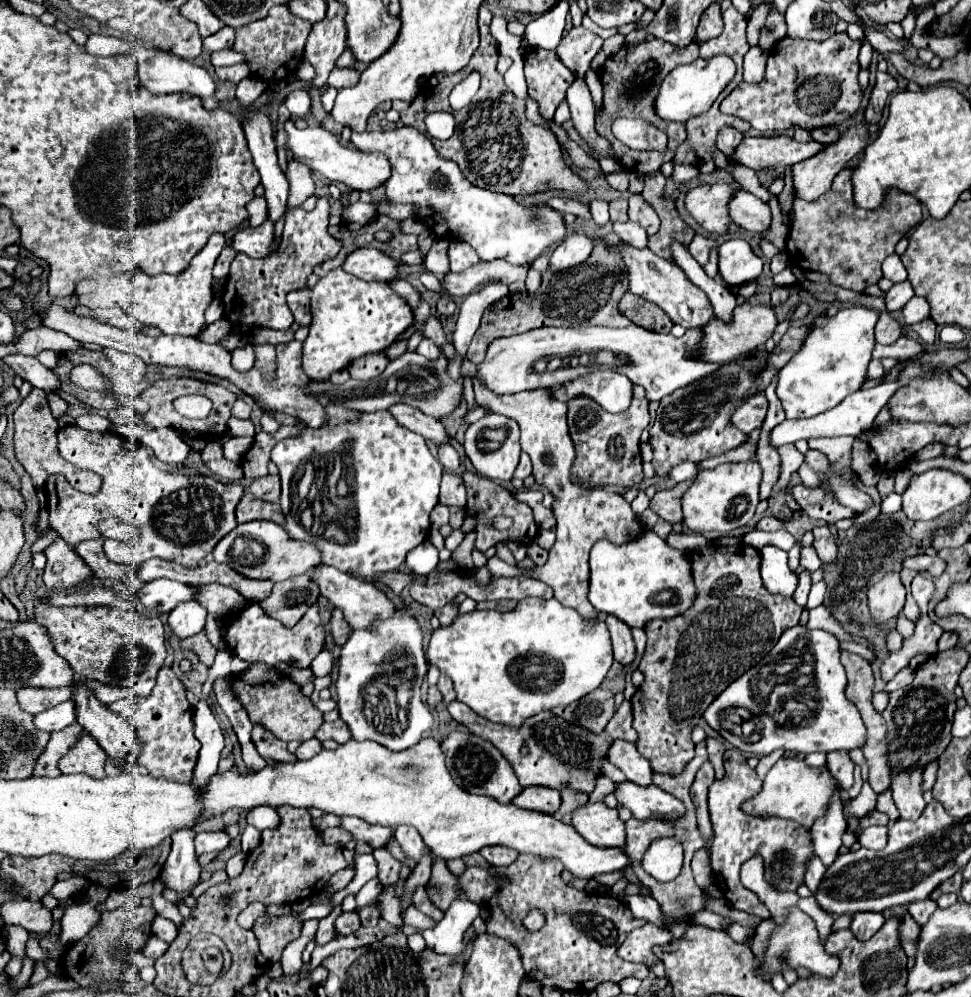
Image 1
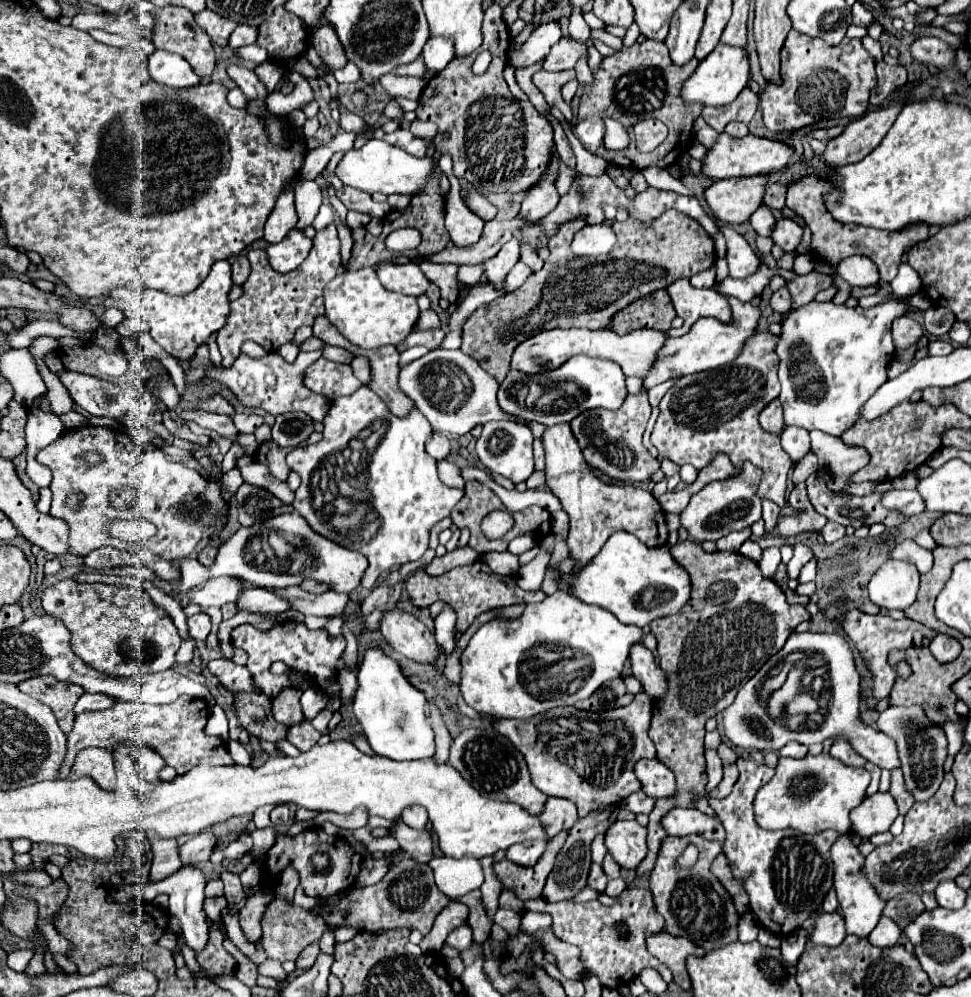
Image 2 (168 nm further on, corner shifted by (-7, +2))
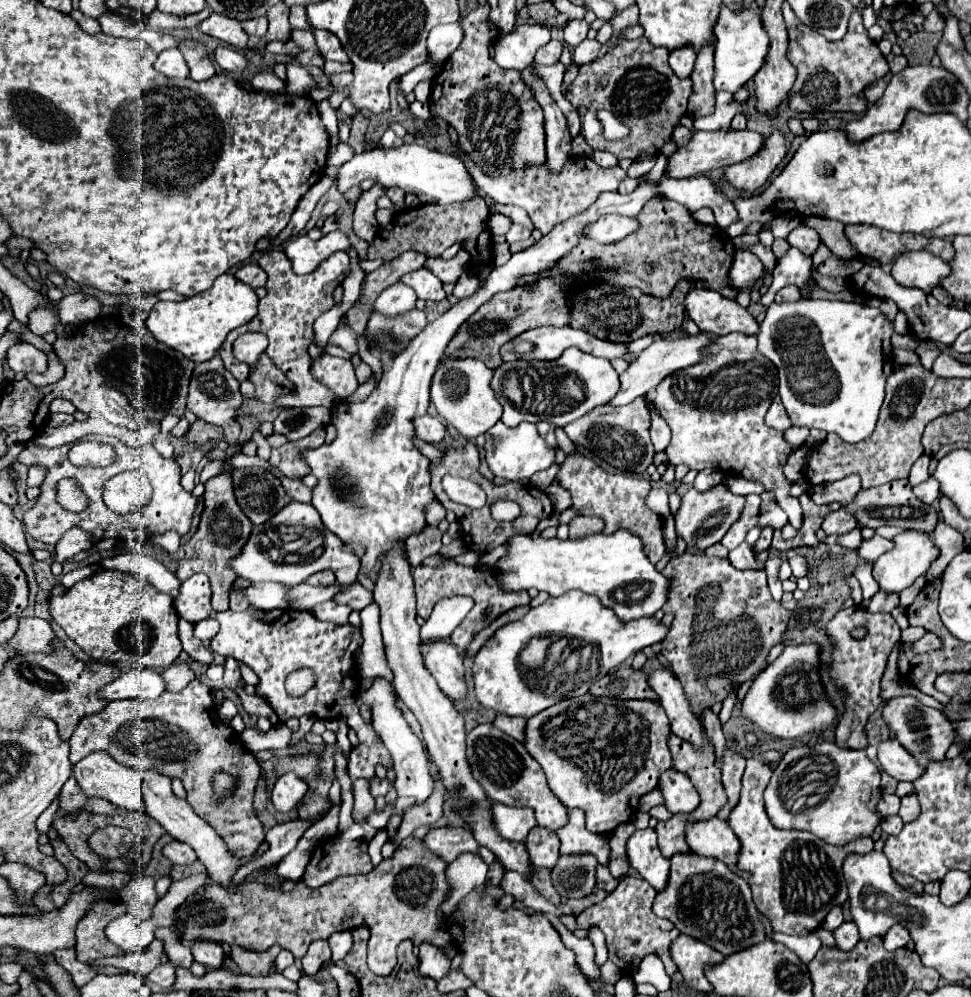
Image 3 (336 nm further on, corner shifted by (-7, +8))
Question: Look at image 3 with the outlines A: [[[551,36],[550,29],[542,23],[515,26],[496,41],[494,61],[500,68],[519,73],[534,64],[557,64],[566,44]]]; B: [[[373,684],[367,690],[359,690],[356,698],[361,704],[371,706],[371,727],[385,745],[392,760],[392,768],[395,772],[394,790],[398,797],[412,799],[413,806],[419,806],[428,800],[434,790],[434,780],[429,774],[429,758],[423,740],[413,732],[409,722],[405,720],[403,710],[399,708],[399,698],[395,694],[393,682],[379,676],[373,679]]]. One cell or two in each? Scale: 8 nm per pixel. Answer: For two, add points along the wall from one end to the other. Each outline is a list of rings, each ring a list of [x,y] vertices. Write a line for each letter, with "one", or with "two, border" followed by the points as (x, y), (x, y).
A: two, border (552, 39), (535, 53), (534, 63)
B: one

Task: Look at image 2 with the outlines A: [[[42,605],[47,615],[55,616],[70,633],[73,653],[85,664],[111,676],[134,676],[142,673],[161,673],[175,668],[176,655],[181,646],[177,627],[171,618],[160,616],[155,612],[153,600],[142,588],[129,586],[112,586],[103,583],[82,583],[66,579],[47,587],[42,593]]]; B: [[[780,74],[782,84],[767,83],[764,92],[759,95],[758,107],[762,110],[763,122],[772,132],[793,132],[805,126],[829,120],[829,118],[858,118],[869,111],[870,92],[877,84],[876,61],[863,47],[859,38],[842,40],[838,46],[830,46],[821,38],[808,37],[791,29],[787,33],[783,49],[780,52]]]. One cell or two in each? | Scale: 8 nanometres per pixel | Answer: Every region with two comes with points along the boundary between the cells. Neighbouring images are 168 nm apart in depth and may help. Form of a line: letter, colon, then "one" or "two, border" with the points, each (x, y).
A: one
B: one

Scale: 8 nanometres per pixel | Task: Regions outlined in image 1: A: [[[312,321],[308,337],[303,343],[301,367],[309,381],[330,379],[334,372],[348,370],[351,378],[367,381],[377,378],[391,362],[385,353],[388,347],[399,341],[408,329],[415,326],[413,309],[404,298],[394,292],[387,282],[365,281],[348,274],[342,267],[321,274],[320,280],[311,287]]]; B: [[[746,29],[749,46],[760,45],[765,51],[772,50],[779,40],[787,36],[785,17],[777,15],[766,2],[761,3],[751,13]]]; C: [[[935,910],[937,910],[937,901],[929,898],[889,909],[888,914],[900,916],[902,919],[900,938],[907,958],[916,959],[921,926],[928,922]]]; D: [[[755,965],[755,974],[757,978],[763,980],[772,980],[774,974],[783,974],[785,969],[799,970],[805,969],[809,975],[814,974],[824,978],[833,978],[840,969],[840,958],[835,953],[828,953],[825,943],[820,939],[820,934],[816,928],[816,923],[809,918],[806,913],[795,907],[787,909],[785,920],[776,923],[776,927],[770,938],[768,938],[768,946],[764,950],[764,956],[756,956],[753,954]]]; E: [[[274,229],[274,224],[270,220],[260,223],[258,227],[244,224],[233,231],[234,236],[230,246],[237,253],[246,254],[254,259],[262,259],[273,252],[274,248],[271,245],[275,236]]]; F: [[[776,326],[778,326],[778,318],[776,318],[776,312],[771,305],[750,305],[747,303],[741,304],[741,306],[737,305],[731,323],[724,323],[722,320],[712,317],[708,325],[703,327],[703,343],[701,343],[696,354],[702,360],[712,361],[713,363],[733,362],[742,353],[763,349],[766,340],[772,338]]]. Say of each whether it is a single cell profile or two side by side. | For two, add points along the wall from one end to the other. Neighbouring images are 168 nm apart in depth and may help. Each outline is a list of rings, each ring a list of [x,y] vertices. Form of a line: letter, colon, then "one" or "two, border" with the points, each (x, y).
A: two, border (384, 352), (360, 356), (347, 369)
B: two, border (769, 6), (767, 18), (760, 29), (759, 44)
C: two, border (907, 905), (908, 914), (920, 927)
D: one
E: one
F: one

